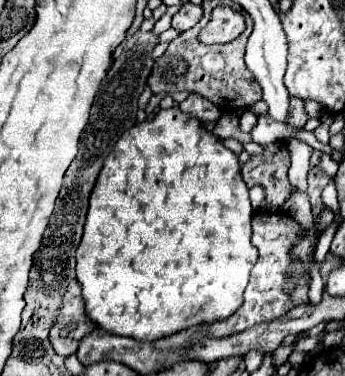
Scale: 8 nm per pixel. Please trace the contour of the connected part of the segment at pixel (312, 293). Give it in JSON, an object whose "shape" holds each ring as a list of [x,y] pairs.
{"shape":[[[312,258],[310,264],[311,282],[309,287],[308,297],[312,304],[318,304],[321,301],[322,293],[324,291],[324,282],[320,274],[318,265],[314,258]]]}

